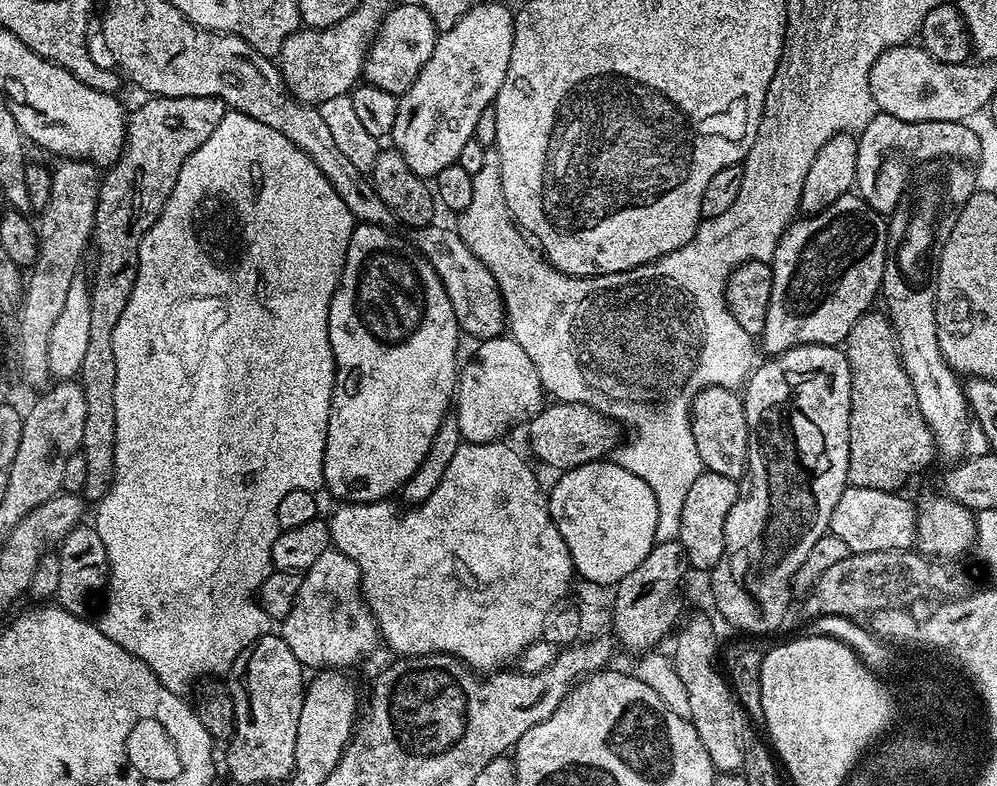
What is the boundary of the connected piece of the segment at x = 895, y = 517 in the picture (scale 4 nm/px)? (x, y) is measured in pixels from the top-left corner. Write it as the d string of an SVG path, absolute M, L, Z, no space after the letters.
M851 486L845 488L828 523L831 535L842 538L849 553L911 549L917 543L918 508L915 503L912 505L906 497L900 495L904 494Z

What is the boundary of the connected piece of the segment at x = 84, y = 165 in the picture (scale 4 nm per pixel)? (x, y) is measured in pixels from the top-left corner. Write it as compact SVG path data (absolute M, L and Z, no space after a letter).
M67 158L61 159L57 164L60 165L51 169L50 202L46 202L46 206L39 213L40 250L30 267L32 288L27 291L27 295L33 300L21 303L18 308L18 331L26 338L23 343L24 368L28 380L31 381L50 378L46 358L46 346L50 346L50 329L66 302L70 282L74 282L74 278L81 271L80 259L84 256L84 250L90 246L92 227L96 221L96 199L100 193L101 177L95 164L89 164L87 160Z

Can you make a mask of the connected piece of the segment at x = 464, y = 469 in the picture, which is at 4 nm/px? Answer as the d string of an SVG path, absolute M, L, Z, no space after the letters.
M507 442L490 444L461 443L458 454L446 466L446 474L442 482L438 482L438 490L426 498L426 502L409 507L408 512L400 516L398 509L388 500L375 500L369 504L349 504L340 502L335 505L332 516L328 520L328 529L332 535L332 547L336 548L346 558L350 558L360 571L360 591L364 594L364 602L372 611L376 619L379 635L396 651L397 657L405 656L434 656L443 654L452 656L456 660L468 665L473 672L491 674L497 670L504 670L511 662L519 661L520 656L528 647L544 635L546 618L555 612L560 600L568 592L568 587L574 581L572 555L562 538L558 534L558 526L552 520L548 509L548 497L545 489L540 489L540 480L536 472L511 448Z

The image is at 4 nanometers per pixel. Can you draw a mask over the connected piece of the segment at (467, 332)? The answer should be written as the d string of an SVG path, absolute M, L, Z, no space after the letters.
M433 222L427 228L415 229L411 235L415 251L428 260L438 278L442 278L442 286L446 286L446 294L450 298L450 306L454 306L454 318L461 333L465 337L473 336L476 342L503 337L506 313L498 282L494 282L494 274L490 274L474 250L462 242L459 231L455 227L443 228L440 222Z

